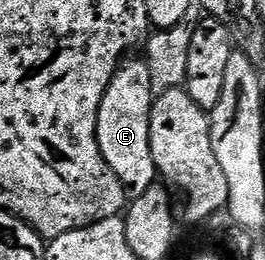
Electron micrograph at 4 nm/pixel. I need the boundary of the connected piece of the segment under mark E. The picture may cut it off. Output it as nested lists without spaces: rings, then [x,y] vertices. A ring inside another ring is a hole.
[[[128,58],[115,72],[105,89],[105,97],[97,113],[97,145],[101,149],[101,157],[113,169],[113,173],[121,181],[124,192],[131,199],[141,197],[151,187],[156,186],[157,179],[151,175],[153,149],[149,141],[149,125],[151,124],[151,78],[147,75],[147,60]]]

